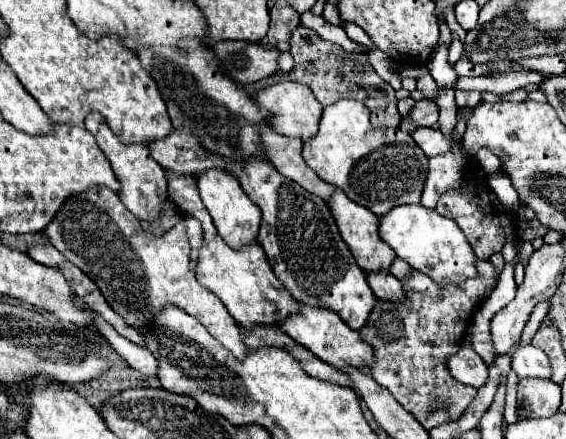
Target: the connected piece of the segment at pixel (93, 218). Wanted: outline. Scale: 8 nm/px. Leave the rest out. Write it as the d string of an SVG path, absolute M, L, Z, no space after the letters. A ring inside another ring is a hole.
M89 187L83 193L71 195L43 233L55 249L59 249L71 263L75 263L87 277L93 279L107 303L127 321L127 325L135 329L147 329L153 313L161 305L173 303L185 313L197 317L223 347L227 347L237 359L243 359L247 347L239 339L239 327L235 319L231 319L219 297L196 279L195 266L203 229L199 221L191 217L185 217L183 223L185 227L177 223L167 233L153 235L139 225L139 219L119 201L115 191L109 187ZM187 237L191 249L185 241L167 241L162 247L163 239Z

